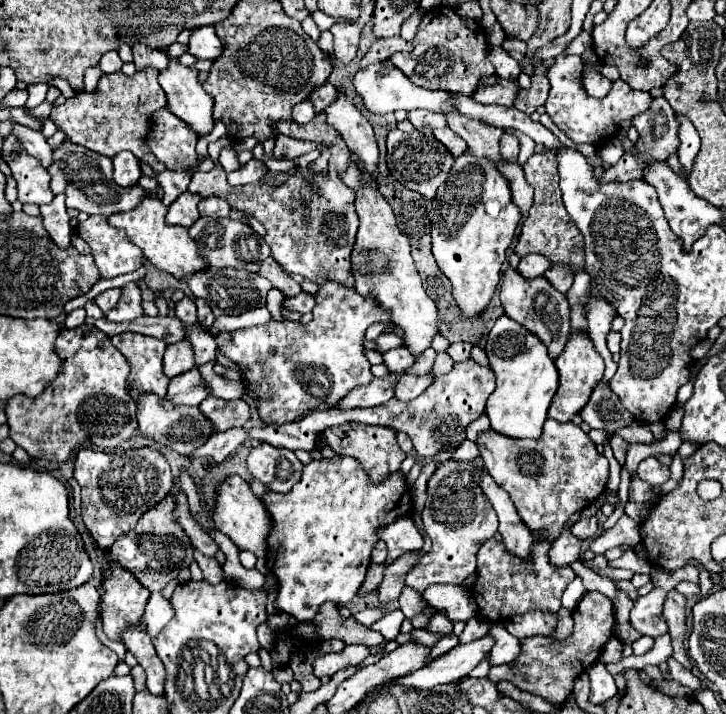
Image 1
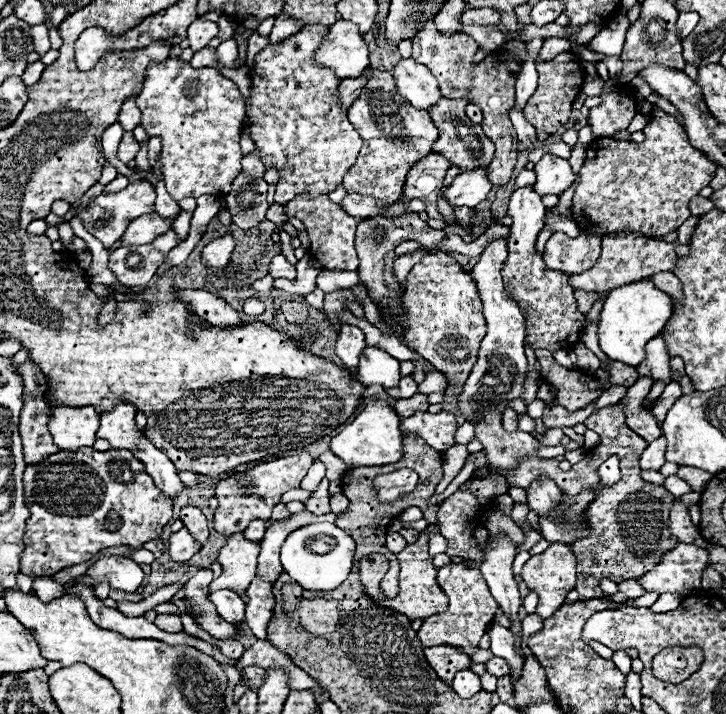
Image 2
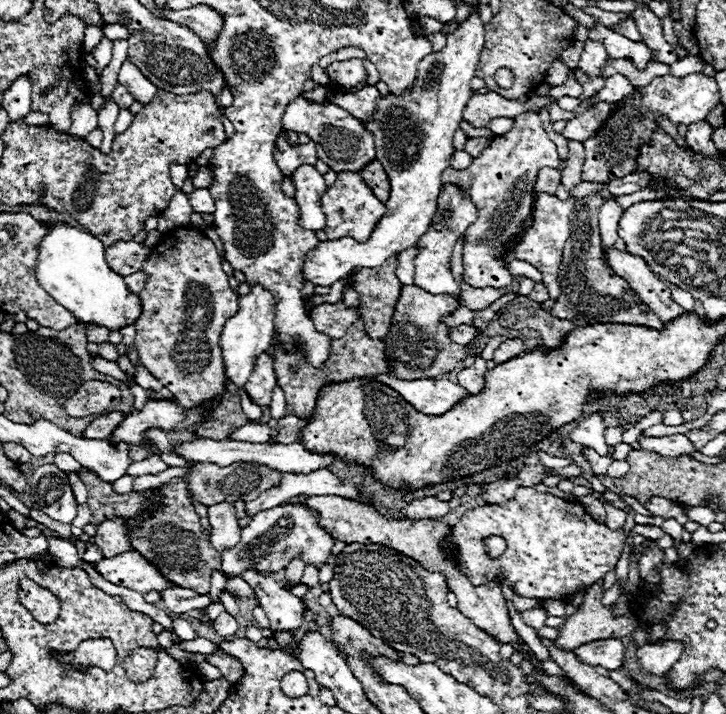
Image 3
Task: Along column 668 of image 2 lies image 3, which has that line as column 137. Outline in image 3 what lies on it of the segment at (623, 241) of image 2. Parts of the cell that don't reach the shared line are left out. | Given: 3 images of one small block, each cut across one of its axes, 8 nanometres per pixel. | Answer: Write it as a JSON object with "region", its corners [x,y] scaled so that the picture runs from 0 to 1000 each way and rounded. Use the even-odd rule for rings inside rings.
{"region":[[[160,339],[157,345],[146,347],[146,367],[152,367],[154,378],[174,387],[190,381],[204,356],[207,350],[196,347],[190,339]]]}

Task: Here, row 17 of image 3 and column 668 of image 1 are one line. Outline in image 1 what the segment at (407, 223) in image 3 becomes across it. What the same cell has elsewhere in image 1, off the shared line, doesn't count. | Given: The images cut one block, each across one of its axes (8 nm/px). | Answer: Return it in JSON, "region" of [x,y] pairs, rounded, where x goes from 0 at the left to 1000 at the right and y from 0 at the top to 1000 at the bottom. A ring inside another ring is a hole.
{"region":[[[895,639],[882,647],[879,669],[895,681],[912,681],[923,669],[923,658],[906,647],[906,641]]]}

